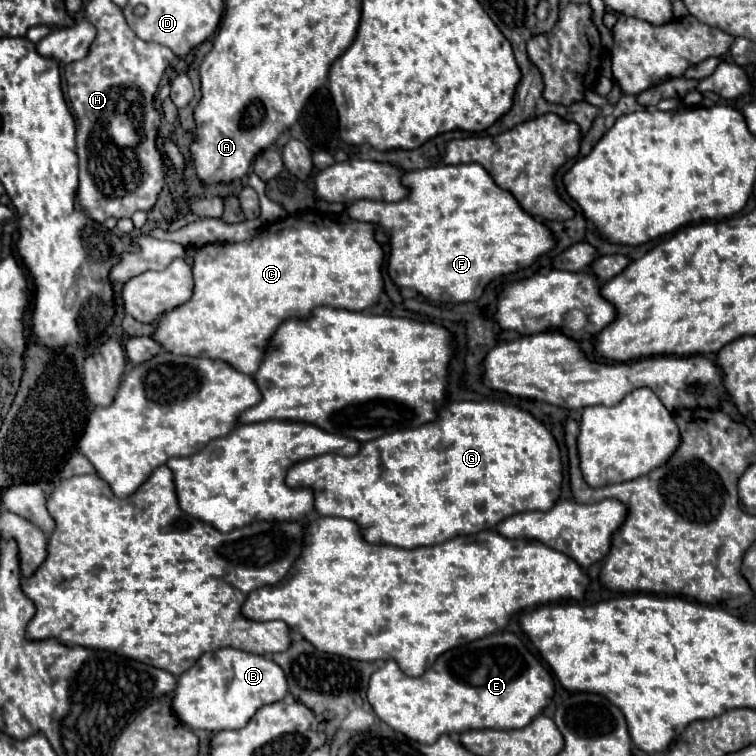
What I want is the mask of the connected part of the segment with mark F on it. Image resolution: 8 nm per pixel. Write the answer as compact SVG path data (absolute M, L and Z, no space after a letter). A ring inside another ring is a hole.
M480 164L434 166L404 174L402 182L408 186L410 196L400 202L384 200L358 200L348 206L348 214L358 222L374 222L390 232L390 258L388 274L400 288L414 288L432 302L472 302L478 300L486 286L506 274L530 268L542 254L556 246L552 230L528 216L516 198L500 188Z

